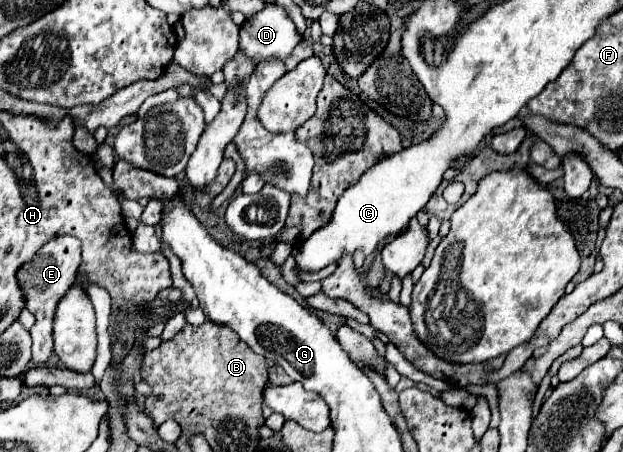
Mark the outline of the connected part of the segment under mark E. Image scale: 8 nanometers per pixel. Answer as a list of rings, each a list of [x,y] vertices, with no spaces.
[[[57,235],[55,239],[49,239],[35,255],[35,259],[23,263],[17,271],[17,283],[25,297],[25,307],[35,315],[35,325],[31,327],[31,339],[33,339],[33,363],[43,365],[51,351],[53,351],[53,337],[51,337],[51,323],[53,323],[53,311],[59,299],[67,293],[67,289],[75,283],[75,271],[81,263],[81,243],[75,237],[69,235]]]

